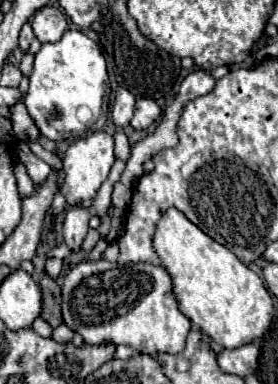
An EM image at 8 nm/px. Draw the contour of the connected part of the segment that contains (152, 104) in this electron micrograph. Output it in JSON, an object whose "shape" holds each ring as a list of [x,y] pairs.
{"shape":[[[141,98],[135,104],[135,116],[131,120],[131,126],[135,130],[145,130],[149,128],[153,122],[157,122],[161,118],[161,108],[155,100],[151,98]]]}

